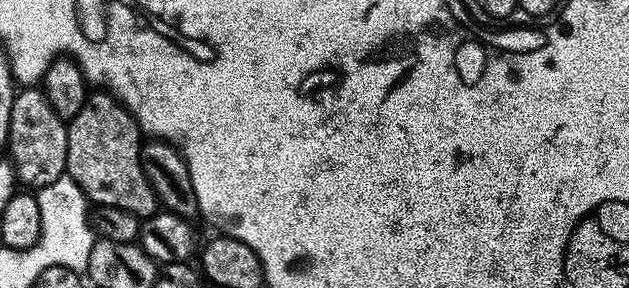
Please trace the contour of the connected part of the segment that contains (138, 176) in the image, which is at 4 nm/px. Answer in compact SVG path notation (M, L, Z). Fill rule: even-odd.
M92 93L67 125L66 175L79 185L89 204L126 209L141 221L155 215L158 200L140 160L142 132L127 107L111 93Z

